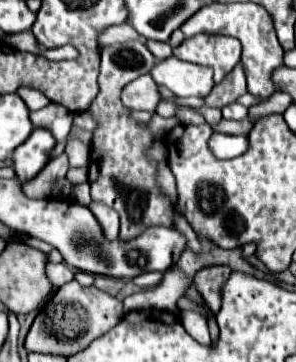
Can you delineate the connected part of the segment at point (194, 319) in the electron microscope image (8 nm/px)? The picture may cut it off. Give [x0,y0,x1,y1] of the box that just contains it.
[180,312,212,346]

